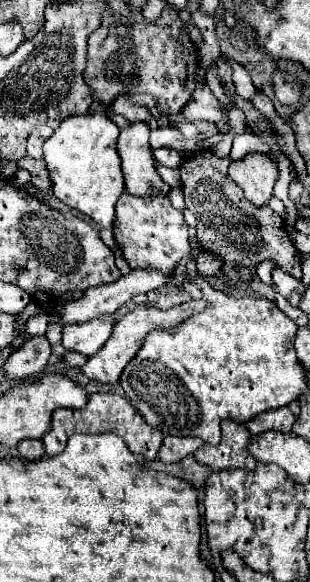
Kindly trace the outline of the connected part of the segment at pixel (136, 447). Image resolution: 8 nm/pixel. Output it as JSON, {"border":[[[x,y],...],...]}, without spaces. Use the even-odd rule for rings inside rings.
{"border":[[[92,394],[86,408],[82,410],[72,410],[72,408],[58,408],[52,416],[52,428],[50,432],[44,434],[42,442],[44,442],[44,450],[50,456],[60,454],[66,448],[68,438],[74,432],[84,432],[84,430],[98,430],[100,434],[104,432],[114,432],[118,434],[130,448],[132,454],[146,458],[146,460],[156,460],[158,456],[158,448],[162,446],[162,432],[152,428],[152,436],[150,436],[150,426],[146,424],[146,420],[142,418],[142,414],[138,414],[134,410],[134,406],[124,400],[118,394]]]}

